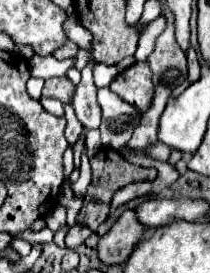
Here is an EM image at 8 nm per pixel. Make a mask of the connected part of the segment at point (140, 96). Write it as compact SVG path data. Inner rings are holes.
M135 62L127 70L123 70L109 86L115 94L125 98L125 102L137 106L139 110L147 110L155 96L153 72L147 62Z

